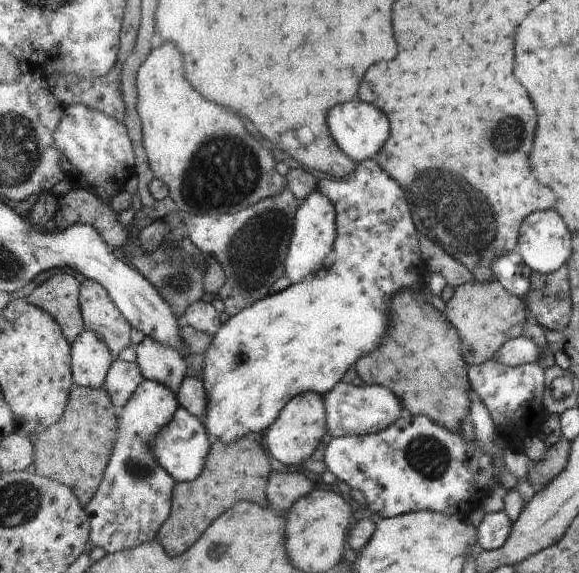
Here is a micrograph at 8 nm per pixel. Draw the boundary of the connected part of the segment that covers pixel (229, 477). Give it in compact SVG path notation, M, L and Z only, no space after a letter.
M241 437L240 440L233 441L229 445L214 440L211 452L207 457L207 464L201 475L190 482L175 482L172 493L171 515L157 531L155 540L160 542L170 555L177 557L187 552L208 529L208 525L225 513L229 507L233 507L233 503L246 499L261 507L268 507L270 503L267 503L267 497L265 497L265 487L268 487L269 471L271 471L271 467L269 467L269 459L267 459L265 451L261 449L259 443L253 443L249 437Z

